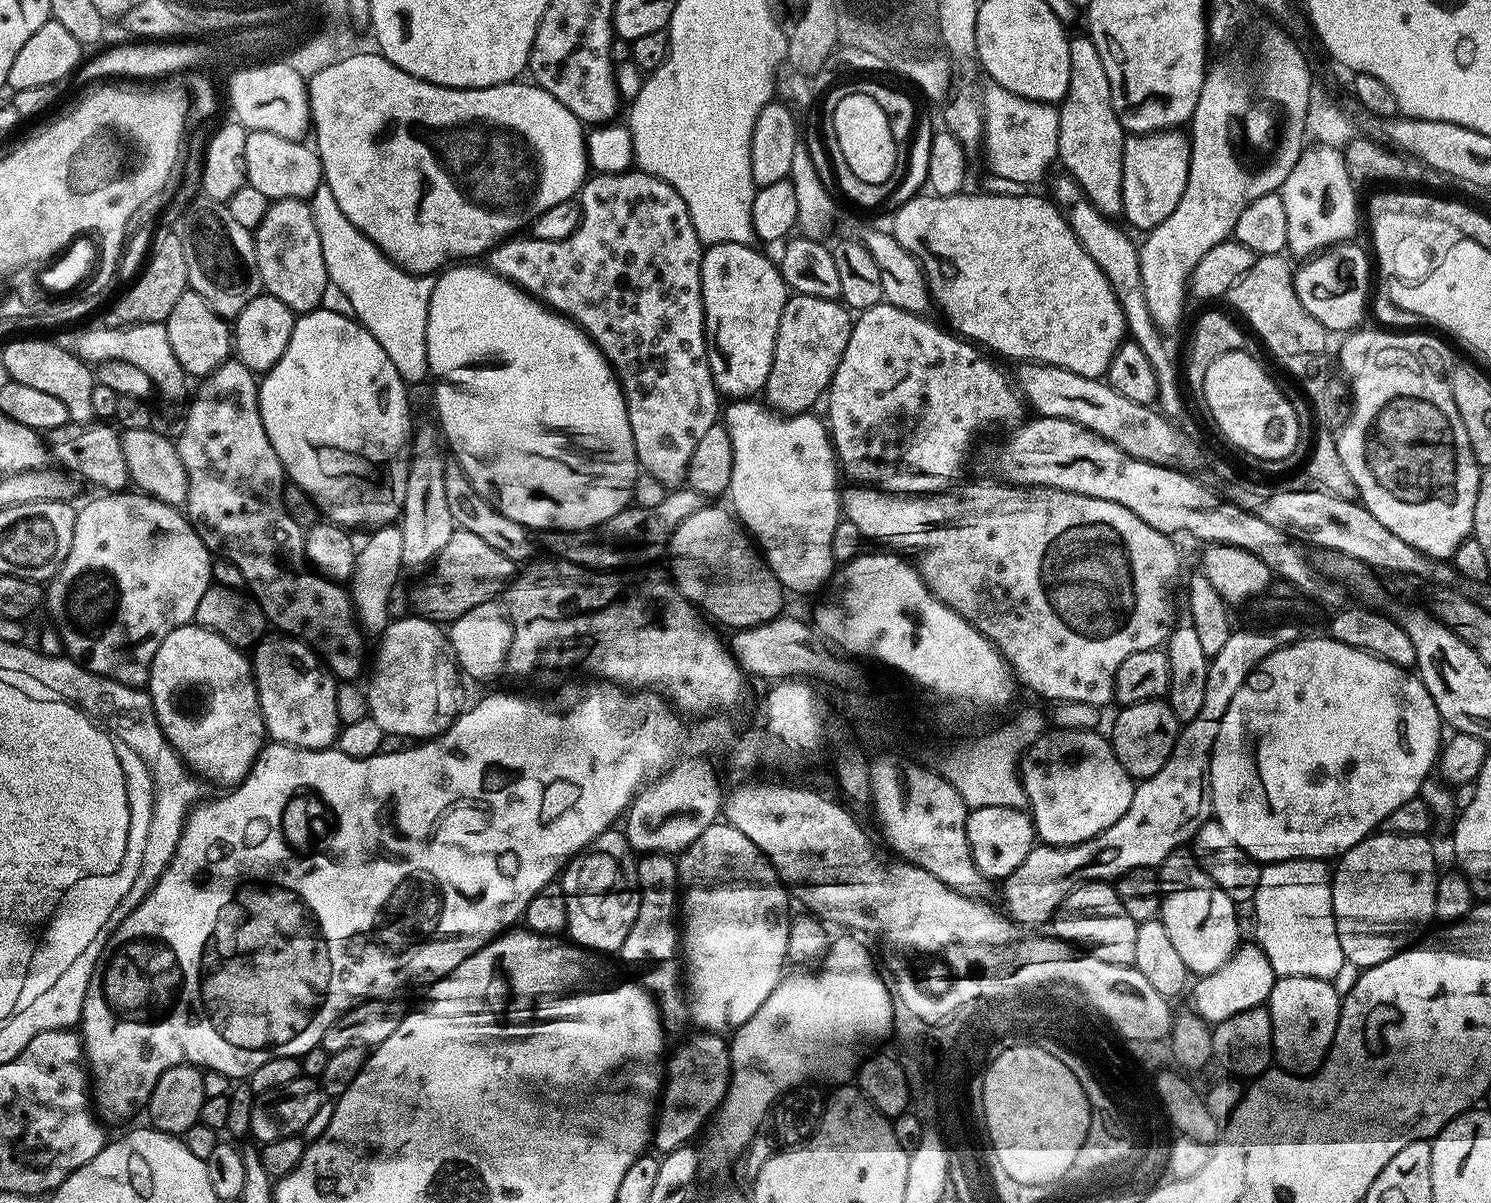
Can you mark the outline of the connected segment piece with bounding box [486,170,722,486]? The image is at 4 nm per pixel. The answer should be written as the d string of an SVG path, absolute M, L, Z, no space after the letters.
M629 170L589 175L585 179L584 185L580 187L578 203L580 225L566 238L561 240L533 240L531 238L502 240L487 253L487 267L502 278L511 280L524 292L529 292L535 300L551 308L553 312L559 312L561 316L575 320L582 331L600 347L600 353L608 359L620 382L620 388L624 391L624 401L630 418L630 430L634 438L639 467L645 473L653 475L658 482L665 486L679 485L687 477L690 454L694 454L694 446L697 444L698 438L702 438L702 434L706 434L706 430L710 430L710 426L717 423L718 413L722 408L722 404L719 404L721 401L718 399L716 383L713 382L708 369L706 342L704 341L704 307L702 306L702 286L700 285L700 263L704 257L704 248L694 230L690 210L686 210L686 202L682 202L680 195L667 182L658 179L657 176L652 176L649 172Z

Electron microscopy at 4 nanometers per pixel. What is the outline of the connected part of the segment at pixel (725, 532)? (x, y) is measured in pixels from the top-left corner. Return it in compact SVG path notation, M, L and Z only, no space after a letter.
M699 508L676 527L666 549L672 555L671 579L680 595L717 625L750 628L781 615L786 592L740 521L724 508Z

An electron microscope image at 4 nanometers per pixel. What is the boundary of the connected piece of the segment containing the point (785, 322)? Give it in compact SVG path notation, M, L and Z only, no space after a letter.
M789 295L778 322L774 358L762 389L763 399L769 408L795 414L811 409L811 404L825 395L846 350L846 342L850 342L853 319L853 313L839 299Z

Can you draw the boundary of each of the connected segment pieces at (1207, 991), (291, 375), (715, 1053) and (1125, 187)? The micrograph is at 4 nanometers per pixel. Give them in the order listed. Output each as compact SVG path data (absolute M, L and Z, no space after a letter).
M1241 943L1216 970L1195 981L1196 989L1192 992L1193 998L1196 999L1194 1011L1204 1021L1211 1022L1213 1025L1220 1024L1226 1017L1242 1009L1255 1007L1267 1001L1277 979L1278 977L1270 966L1270 958L1266 958L1259 944Z
M322 307L297 315L296 325L290 334L290 342L286 342L286 350L282 350L282 358L278 358L278 362L269 372L263 373L258 387L260 389L258 406L260 407L262 426L266 430L266 438L270 438L270 446L274 446L274 454L278 454L287 479L291 483L297 484L310 497L316 506L317 513L325 521L338 524L345 530L353 530L352 528L375 530L391 525L399 517L406 494L410 441L413 434L413 429L408 428L409 389L398 372L394 370L394 362L390 362L390 358L382 351L382 346L378 346L374 334L370 334L370 330L363 328L351 315L343 316Z
M696 1030L693 1033L689 1040L677 1046L676 1054L666 1062L666 1079L662 1084L650 1141L651 1147L656 1147L655 1151L660 1154L685 1147L704 1115L706 1118L719 1105L727 1088L732 1067L729 1041L718 1032Z
M1155 130L1128 134L1124 137L1124 149L1122 150L1122 206L1124 207L1123 219L1128 219L1136 228L1146 230L1158 221L1162 221L1172 212L1178 204L1184 186L1188 181L1188 159L1192 153L1190 140L1180 130Z

